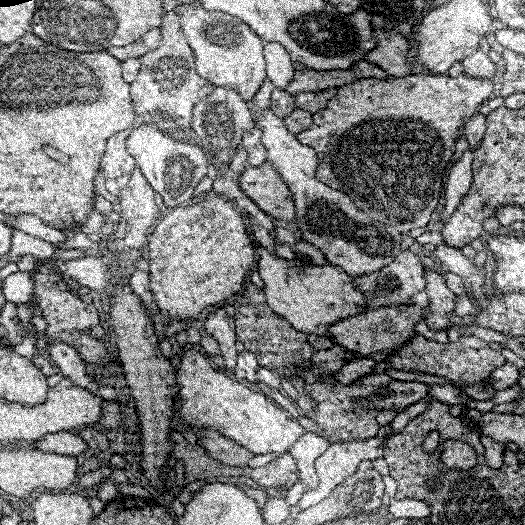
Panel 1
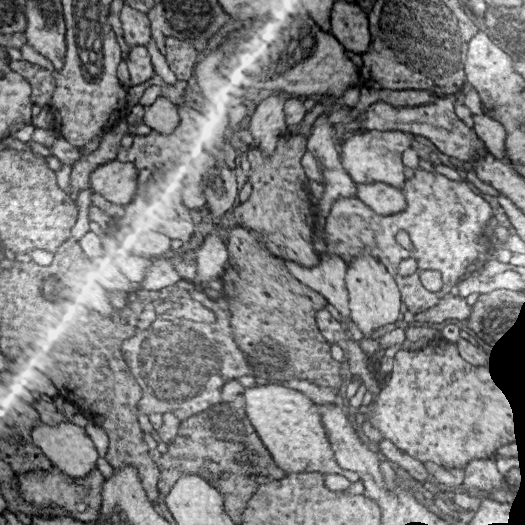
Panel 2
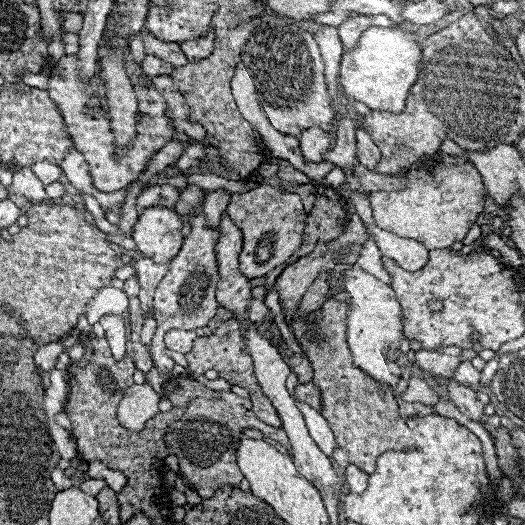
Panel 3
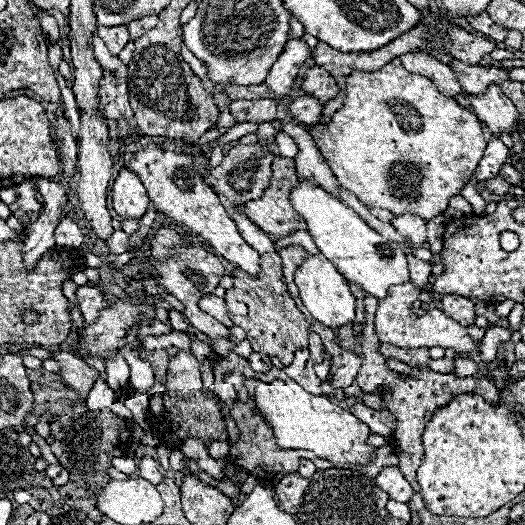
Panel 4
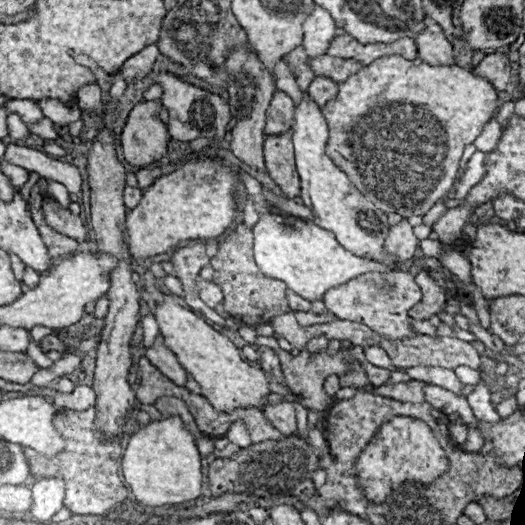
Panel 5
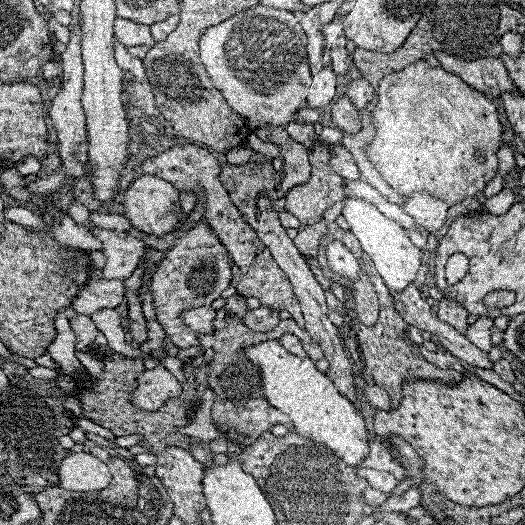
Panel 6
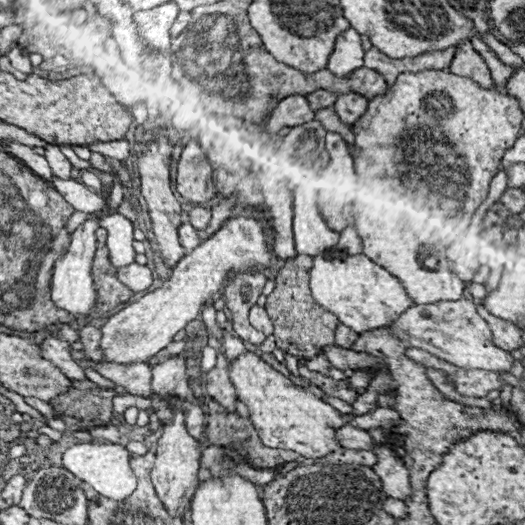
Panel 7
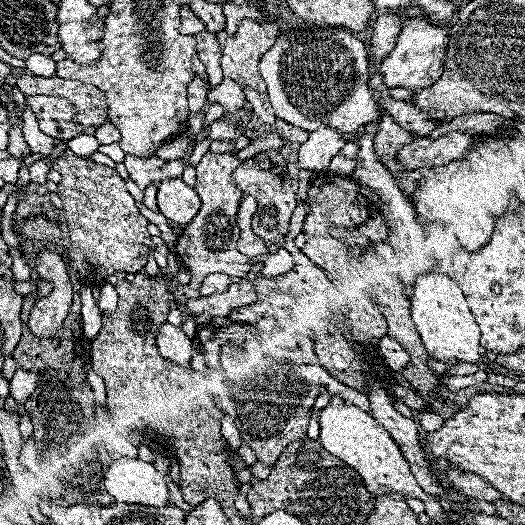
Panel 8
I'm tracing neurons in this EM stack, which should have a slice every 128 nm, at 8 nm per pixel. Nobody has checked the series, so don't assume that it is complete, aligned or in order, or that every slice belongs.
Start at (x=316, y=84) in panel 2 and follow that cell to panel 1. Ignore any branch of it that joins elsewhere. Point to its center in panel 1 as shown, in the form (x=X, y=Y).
(x=230, y=54)

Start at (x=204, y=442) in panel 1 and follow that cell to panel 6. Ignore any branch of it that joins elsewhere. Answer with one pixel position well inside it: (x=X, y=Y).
(x=157, y=385)

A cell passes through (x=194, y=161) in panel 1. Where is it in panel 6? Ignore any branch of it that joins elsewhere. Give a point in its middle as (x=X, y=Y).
(x=191, y=169)

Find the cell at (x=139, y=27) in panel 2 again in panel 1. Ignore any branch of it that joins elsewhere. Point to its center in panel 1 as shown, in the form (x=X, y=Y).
(x=35, y=92)

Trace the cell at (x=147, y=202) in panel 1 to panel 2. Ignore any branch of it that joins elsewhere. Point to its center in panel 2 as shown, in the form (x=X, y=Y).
(x=115, y=181)

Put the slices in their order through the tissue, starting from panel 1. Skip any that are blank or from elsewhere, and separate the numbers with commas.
1, 5, 7, 4, 6, 3, 8, 2

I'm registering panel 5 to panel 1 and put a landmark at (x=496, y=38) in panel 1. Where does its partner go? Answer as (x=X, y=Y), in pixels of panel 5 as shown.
(x=516, y=36)

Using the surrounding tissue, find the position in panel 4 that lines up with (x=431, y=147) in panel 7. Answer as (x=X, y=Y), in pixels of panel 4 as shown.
(x=393, y=140)

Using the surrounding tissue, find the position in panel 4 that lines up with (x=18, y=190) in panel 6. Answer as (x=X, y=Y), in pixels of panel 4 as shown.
(x=26, y=203)

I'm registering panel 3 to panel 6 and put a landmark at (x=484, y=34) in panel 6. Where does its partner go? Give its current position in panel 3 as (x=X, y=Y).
(x=491, y=109)

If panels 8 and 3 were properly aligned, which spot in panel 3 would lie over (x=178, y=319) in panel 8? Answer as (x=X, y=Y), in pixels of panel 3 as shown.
(x=143, y=370)

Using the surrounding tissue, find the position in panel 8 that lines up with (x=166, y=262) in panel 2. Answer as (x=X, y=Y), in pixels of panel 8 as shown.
(x=226, y=298)

